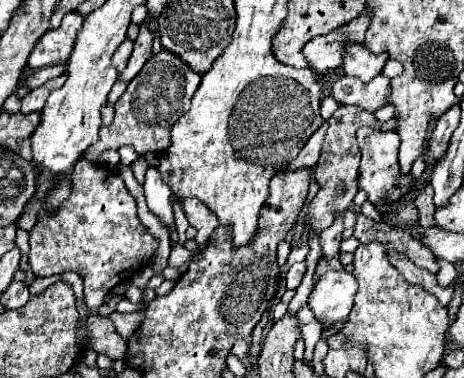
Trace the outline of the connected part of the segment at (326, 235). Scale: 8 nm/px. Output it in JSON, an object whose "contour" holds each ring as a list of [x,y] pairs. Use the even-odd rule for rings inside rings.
{"contour":[[[337,218],[331,228],[323,230],[323,234],[319,236],[321,260],[327,260],[327,258],[335,258],[337,256],[339,244],[341,244],[341,234],[343,234],[343,218]]]}

